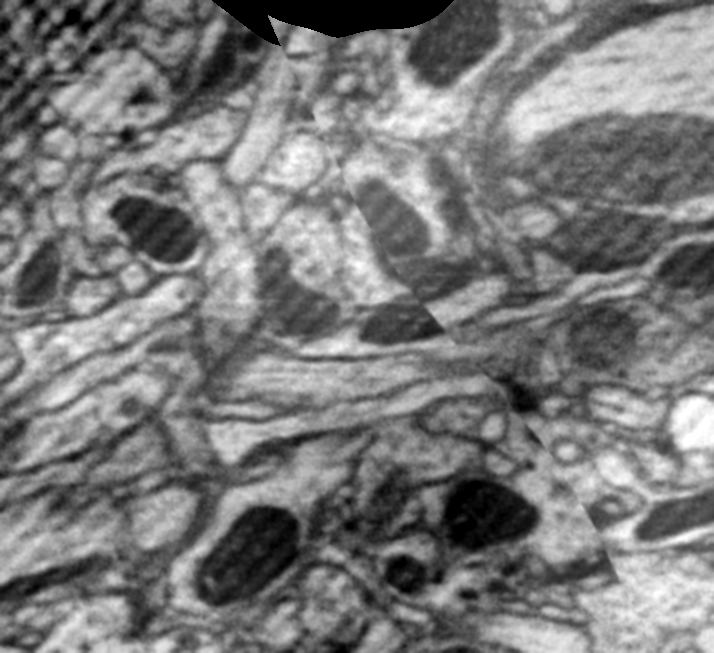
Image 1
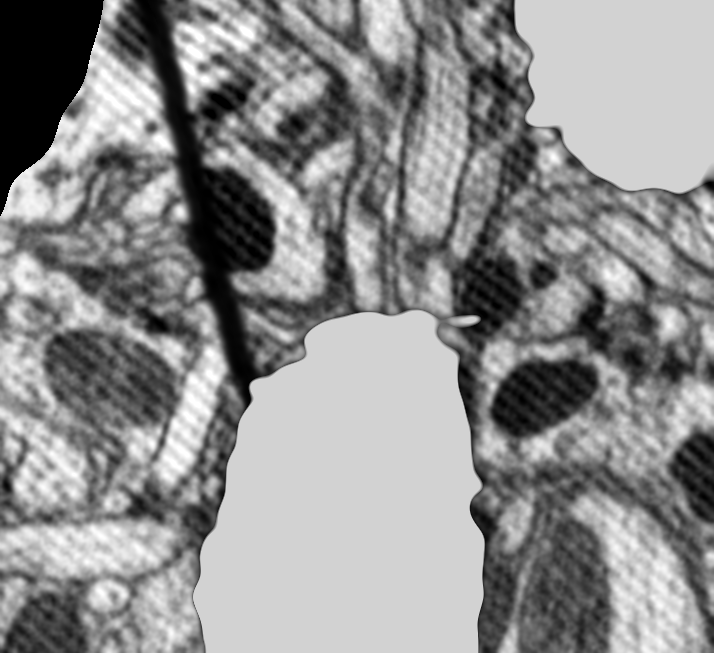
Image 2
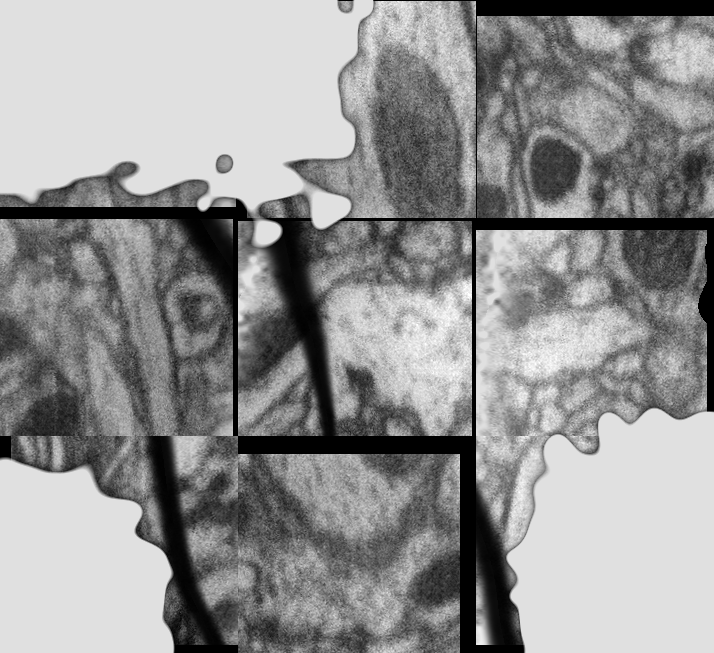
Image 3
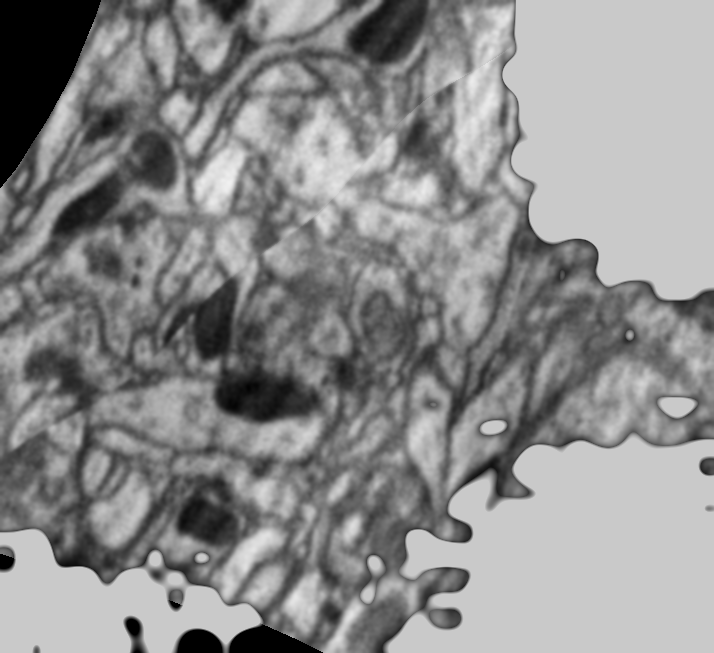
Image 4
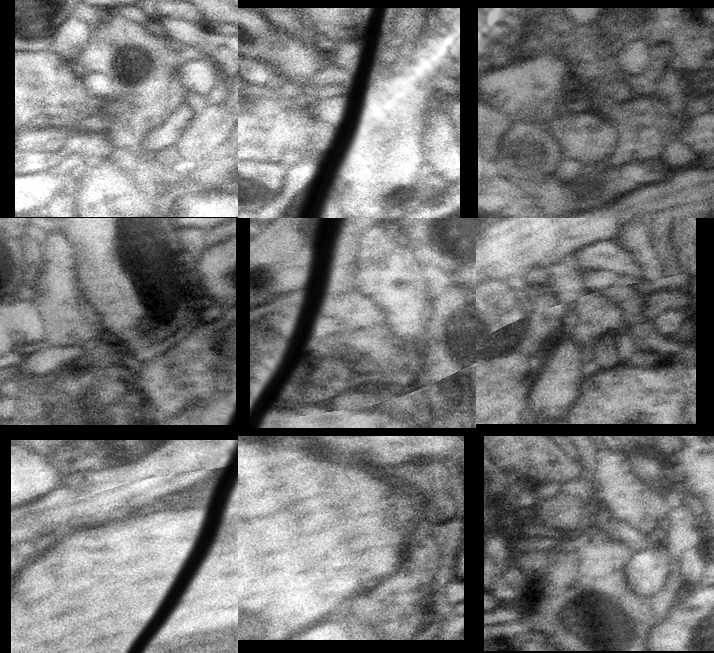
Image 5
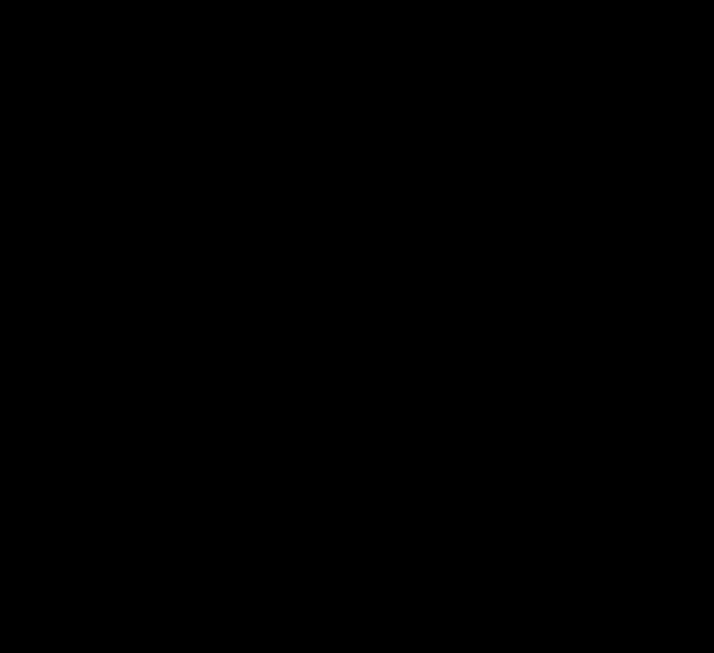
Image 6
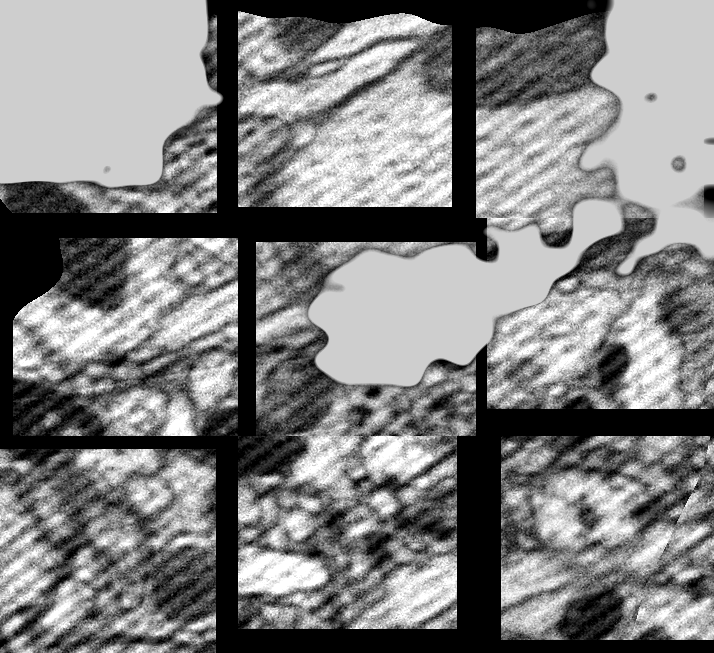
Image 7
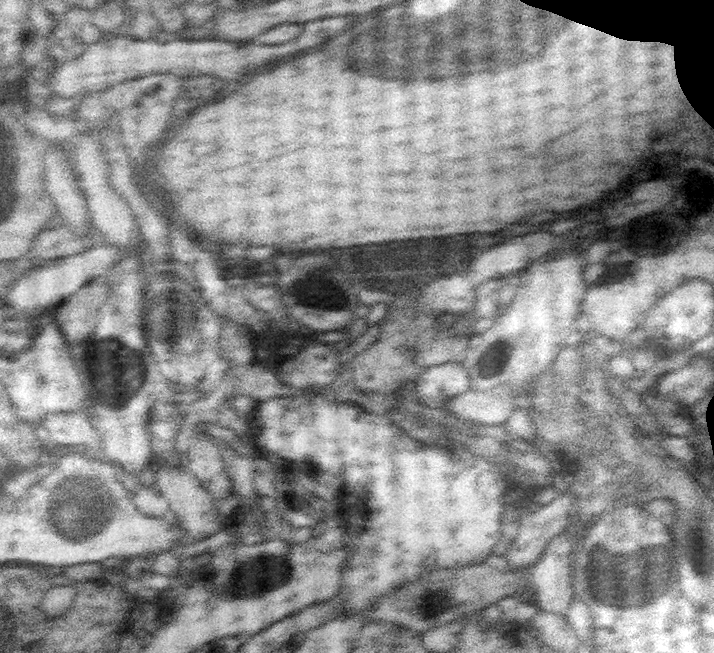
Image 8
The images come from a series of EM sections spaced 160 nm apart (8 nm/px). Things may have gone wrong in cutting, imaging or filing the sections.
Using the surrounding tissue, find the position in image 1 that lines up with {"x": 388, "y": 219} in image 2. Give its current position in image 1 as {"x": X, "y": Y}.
{"x": 239, "y": 408}

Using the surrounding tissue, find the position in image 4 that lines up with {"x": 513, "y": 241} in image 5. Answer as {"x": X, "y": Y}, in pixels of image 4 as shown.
{"x": 444, "y": 77}

